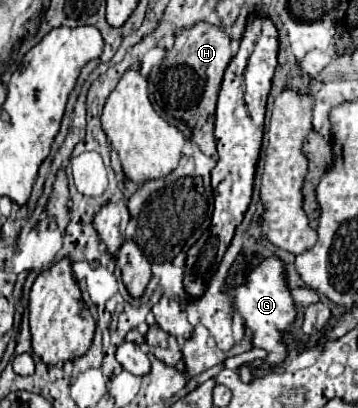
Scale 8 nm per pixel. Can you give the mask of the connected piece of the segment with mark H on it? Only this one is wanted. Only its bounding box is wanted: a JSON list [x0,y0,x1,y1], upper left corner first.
[154,22,232,156]

